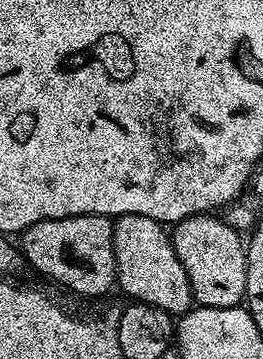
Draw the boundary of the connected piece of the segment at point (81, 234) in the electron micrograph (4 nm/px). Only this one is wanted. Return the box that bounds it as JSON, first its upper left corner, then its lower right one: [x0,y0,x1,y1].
[18,213,116,297]

